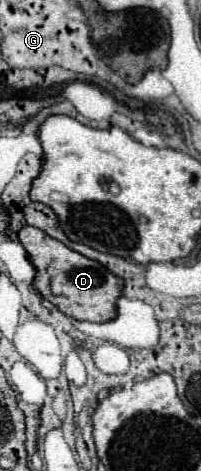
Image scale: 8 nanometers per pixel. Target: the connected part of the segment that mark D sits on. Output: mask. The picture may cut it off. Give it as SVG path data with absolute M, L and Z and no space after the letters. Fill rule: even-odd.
M23 226L19 230L19 242L23 244L31 264L35 266L33 286L37 292L57 306L65 316L87 322L107 322L115 318L115 302L121 296L123 280L113 276L99 262L81 256L75 250L69 250L65 244L53 240L45 232L33 226Z

